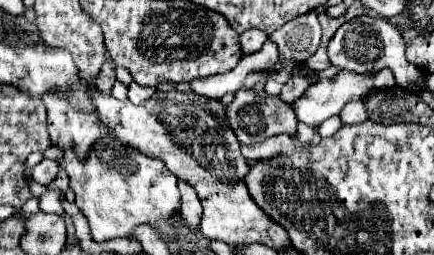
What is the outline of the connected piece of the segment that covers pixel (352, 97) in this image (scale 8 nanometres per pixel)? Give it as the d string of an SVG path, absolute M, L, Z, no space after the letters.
M340 71L332 79L318 79L316 83L312 83L302 93L302 97L298 97L296 101L292 101L292 109L294 109L294 115L296 115L298 121L302 121L302 123L306 123L310 127L318 127L322 121L338 115L348 101L360 101L372 89L392 89L392 87L396 87L396 79L394 79L392 71L380 71L380 73L372 73L372 75L360 75L360 73L352 73L352 71Z

